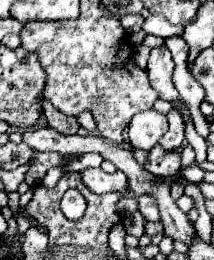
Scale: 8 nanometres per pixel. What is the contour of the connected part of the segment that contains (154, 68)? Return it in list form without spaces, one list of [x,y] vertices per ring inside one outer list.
[[[166,46],[154,48],[150,52],[148,68],[146,68],[150,84],[160,94],[162,100],[180,102],[180,96],[178,96],[178,92],[174,90],[174,84],[172,84],[172,70],[174,70],[174,62],[172,62],[172,56],[166,50]]]

